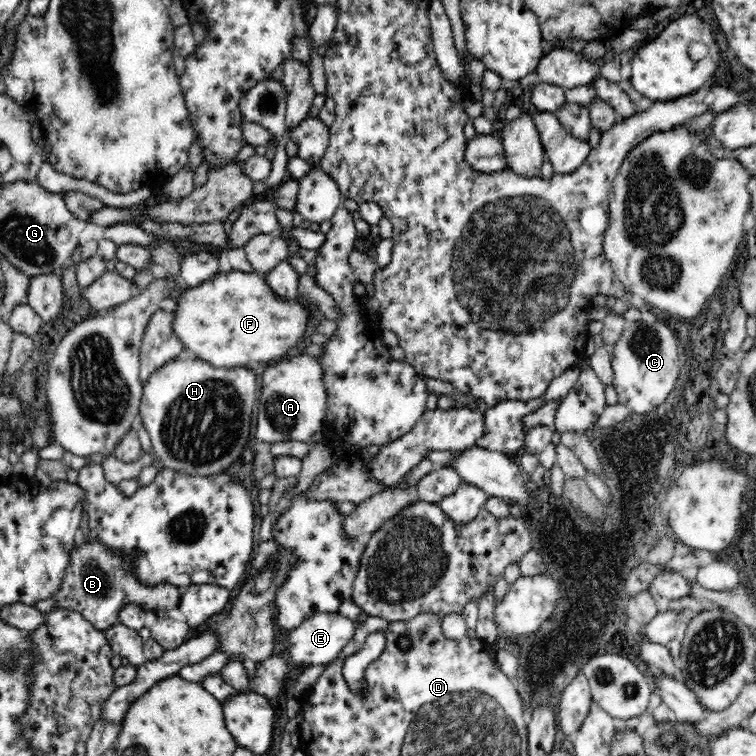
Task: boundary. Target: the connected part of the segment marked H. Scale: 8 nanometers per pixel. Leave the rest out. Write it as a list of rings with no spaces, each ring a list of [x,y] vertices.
[[[176,357],[143,383],[138,416],[164,468],[188,476],[214,476],[226,472],[244,452],[256,404],[256,375],[250,369],[214,368],[203,360]]]

